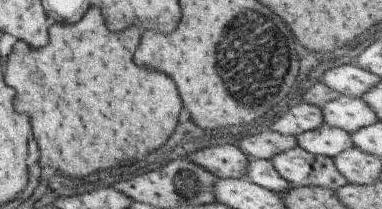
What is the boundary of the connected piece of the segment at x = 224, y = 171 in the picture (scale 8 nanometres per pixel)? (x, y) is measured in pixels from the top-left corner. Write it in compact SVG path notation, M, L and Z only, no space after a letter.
M234 145L207 147L184 158L198 163L222 179L244 179L247 176L249 157Z

